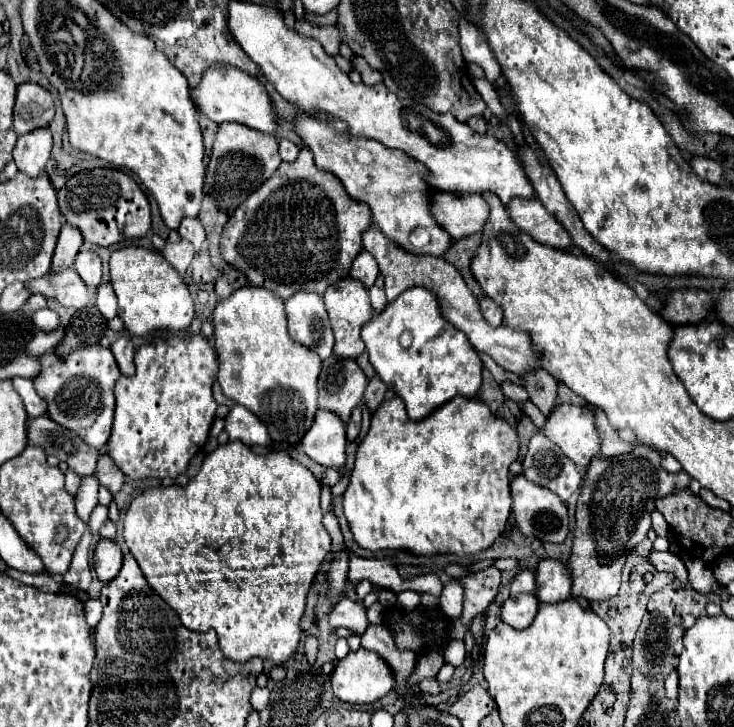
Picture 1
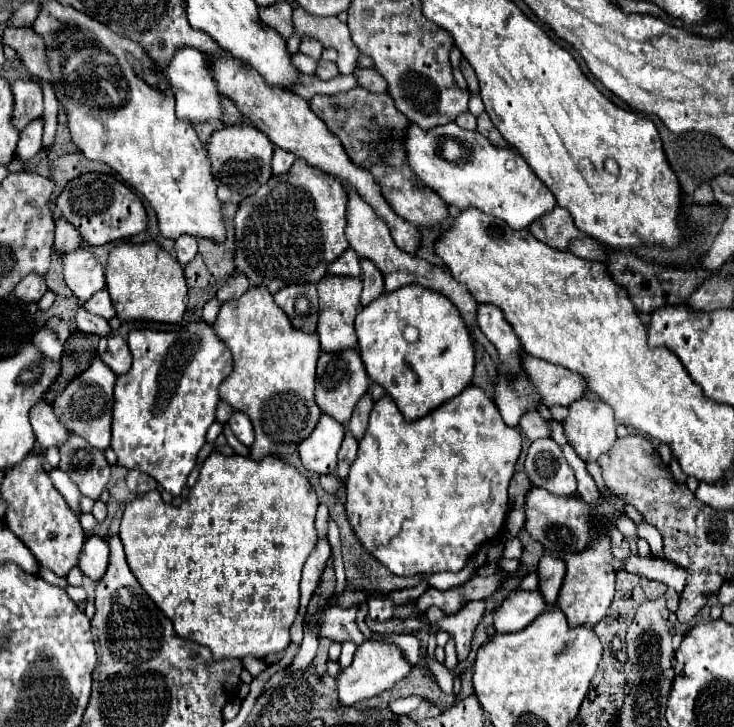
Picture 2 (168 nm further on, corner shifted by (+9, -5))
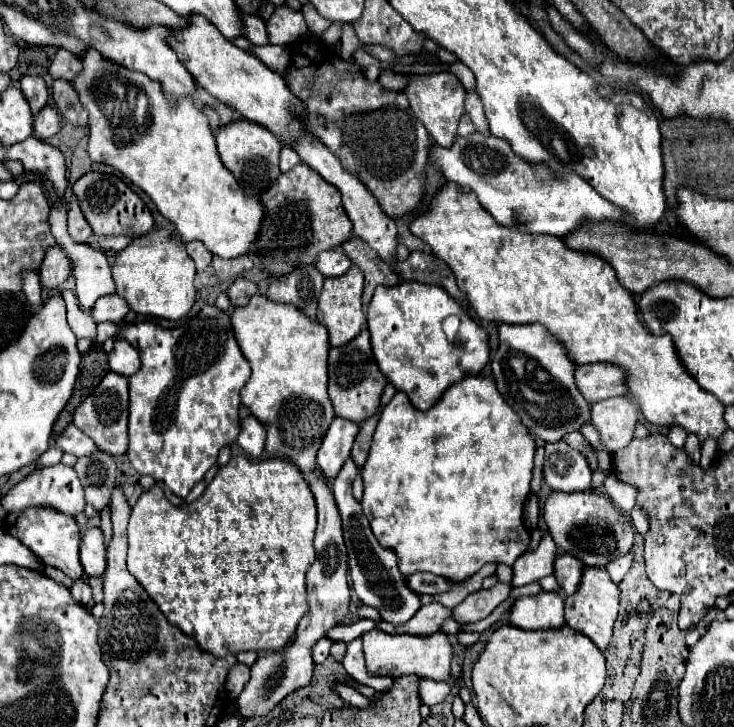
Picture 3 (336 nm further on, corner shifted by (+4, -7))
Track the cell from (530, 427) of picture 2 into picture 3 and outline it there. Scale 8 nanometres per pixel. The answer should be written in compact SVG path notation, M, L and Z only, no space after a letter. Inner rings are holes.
M569 432L567 436L563 436L563 440L565 440L567 444L571 444L571 448L583 452L583 454L591 460L591 468L597 470L597 458L595 458L593 452L591 452L591 444L589 444L589 442L579 434L579 432Z

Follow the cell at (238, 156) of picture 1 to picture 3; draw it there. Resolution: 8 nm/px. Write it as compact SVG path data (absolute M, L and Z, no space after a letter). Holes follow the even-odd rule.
M235 120L219 128L215 138L217 138L217 150L221 156L221 162L237 178L239 186L249 196L261 196L279 178L281 144L279 140L275 140L275 136L271 136L271 132L267 132L267 128L249 120Z

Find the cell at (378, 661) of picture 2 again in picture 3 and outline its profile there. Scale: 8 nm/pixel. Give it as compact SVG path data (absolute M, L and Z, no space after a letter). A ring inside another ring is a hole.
M369 630L363 634L363 652L365 652L365 666L371 676L391 676L399 678L405 674L415 674L419 678L431 678L431 680L451 680L455 684L455 678L451 676L451 644L449 638L439 630L431 634L429 638L413 636L413 634L387 634L381 630Z

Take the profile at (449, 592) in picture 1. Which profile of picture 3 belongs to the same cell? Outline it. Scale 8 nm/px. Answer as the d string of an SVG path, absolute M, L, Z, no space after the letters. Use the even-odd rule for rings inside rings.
M549 534L541 538L541 544L535 552L525 552L513 564L513 582L511 586L525 586L529 582L537 582L543 576L553 574L553 560L557 554L557 546Z

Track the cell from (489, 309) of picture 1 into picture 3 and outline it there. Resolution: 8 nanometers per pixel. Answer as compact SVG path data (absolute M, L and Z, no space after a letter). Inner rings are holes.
M541 324L499 326L499 352L503 360L493 360L493 376L503 400L519 414L531 434L545 442L559 442L563 434L579 430L591 416L591 404L583 400L573 382L575 364L567 358Z

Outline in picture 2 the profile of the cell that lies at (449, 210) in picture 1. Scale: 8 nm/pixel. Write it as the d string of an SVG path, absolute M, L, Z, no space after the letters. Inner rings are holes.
M356 86L354 90L336 96L316 94L310 100L310 106L326 122L328 130L340 138L350 160L374 176L374 180L380 184L384 200L400 218L414 226L438 224L448 218L448 208L442 202L442 198L438 198L434 190L426 190L426 186L406 166L404 138L410 120L396 110L394 100L388 92L372 94Z

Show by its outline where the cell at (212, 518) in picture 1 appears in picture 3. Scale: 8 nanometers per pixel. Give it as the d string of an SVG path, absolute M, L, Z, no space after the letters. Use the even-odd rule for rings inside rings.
M235 456L219 468L201 498L191 504L173 506L159 486L141 494L129 520L127 570L167 620L195 638L203 650L221 658L247 650L279 652L289 644L309 608L305 572L315 560L315 528L315 498L295 464L283 458L251 462L245 456Z

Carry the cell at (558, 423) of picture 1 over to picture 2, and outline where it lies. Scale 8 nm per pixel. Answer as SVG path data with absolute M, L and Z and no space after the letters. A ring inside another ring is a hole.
M584 396L570 404L570 416L564 422L564 436L584 462L596 460L618 440L614 410L596 396Z

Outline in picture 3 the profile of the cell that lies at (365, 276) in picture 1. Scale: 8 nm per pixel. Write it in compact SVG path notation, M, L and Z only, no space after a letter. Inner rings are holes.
M337 248L331 252L323 252L317 258L315 266L323 276L341 276L351 268L351 260L347 260L347 256L343 256L343 252Z

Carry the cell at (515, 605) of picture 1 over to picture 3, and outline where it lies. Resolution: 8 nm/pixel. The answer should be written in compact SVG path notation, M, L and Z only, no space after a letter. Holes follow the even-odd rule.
M539 592L535 596L517 598L509 612L509 624L521 630L561 628L565 624L561 594Z

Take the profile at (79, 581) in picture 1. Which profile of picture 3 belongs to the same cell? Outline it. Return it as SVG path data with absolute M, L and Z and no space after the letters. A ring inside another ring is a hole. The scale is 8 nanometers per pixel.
M83 574L79 580L73 582L71 586L71 594L79 604L87 604L91 600L91 586L87 584L87 576Z

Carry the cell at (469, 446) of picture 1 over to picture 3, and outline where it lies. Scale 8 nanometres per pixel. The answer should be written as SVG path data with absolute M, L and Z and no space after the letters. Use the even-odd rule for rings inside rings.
M471 376L467 380L457 382L427 412L415 410L411 406L409 398L403 392L397 392L391 398L391 402L381 410L379 424L377 424L377 430L375 430L375 436L373 436L373 442L369 448L367 462L361 468L361 478L363 478L363 486L365 486L363 498L361 498L363 514L367 516L371 530L375 534L375 538L379 540L379 544L383 548L391 548L397 554L399 572L405 576L413 574L413 572L431 572L431 574L443 576L451 582L463 582L463 580L471 578L487 562L501 562L501 564L513 566L529 544L529 534L527 534L527 528L523 524L523 502L529 496L529 482L531 482L531 472L533 472L533 454L535 454L535 442L533 442L529 430L523 426L519 416L515 416L511 406L505 404L501 394L497 392L495 382L489 378Z

